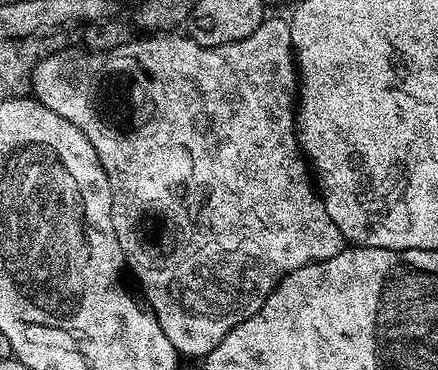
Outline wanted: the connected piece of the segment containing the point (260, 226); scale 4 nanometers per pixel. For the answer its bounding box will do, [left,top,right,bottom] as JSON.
[32,18,344,352]

